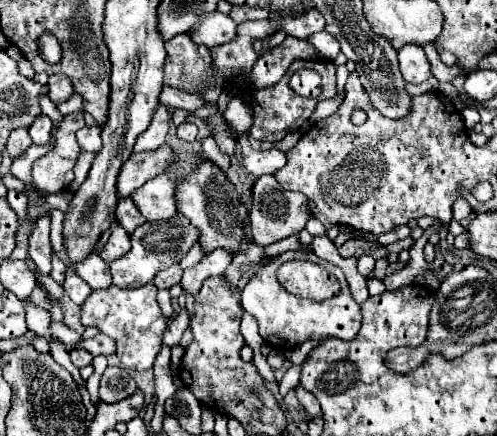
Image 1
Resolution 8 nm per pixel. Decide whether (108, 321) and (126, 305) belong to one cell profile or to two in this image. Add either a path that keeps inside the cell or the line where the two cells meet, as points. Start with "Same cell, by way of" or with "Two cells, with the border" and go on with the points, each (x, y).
Same cell, by way of (118, 315)

